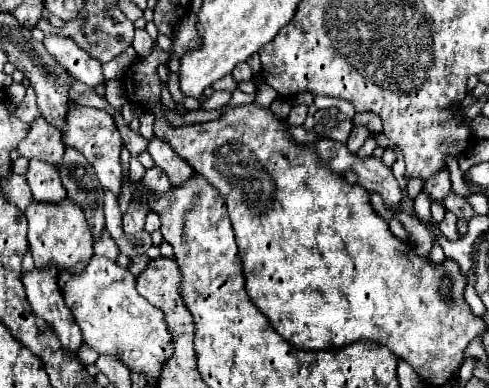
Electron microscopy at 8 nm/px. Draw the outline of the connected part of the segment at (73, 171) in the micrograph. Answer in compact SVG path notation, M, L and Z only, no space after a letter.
M66 147L64 163L60 165L60 177L68 199L76 205L82 205L84 217L92 231L92 237L104 233L104 191L92 171L92 165L76 149Z

